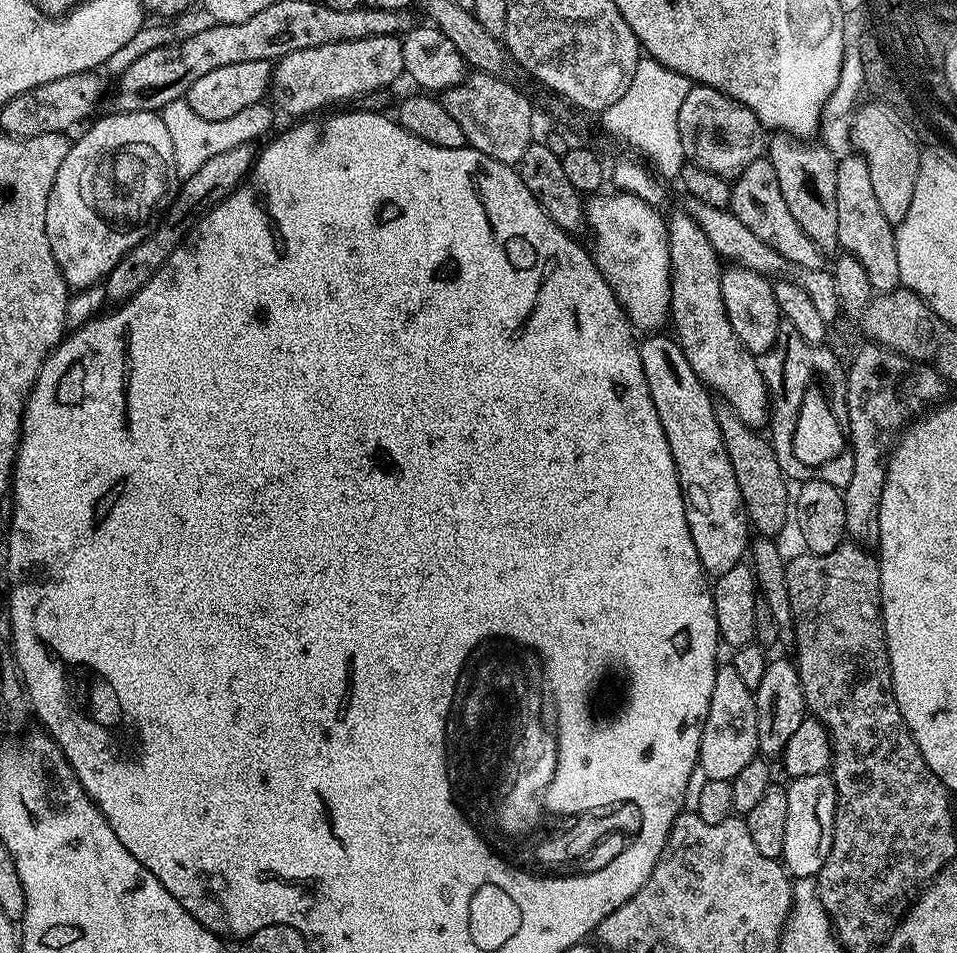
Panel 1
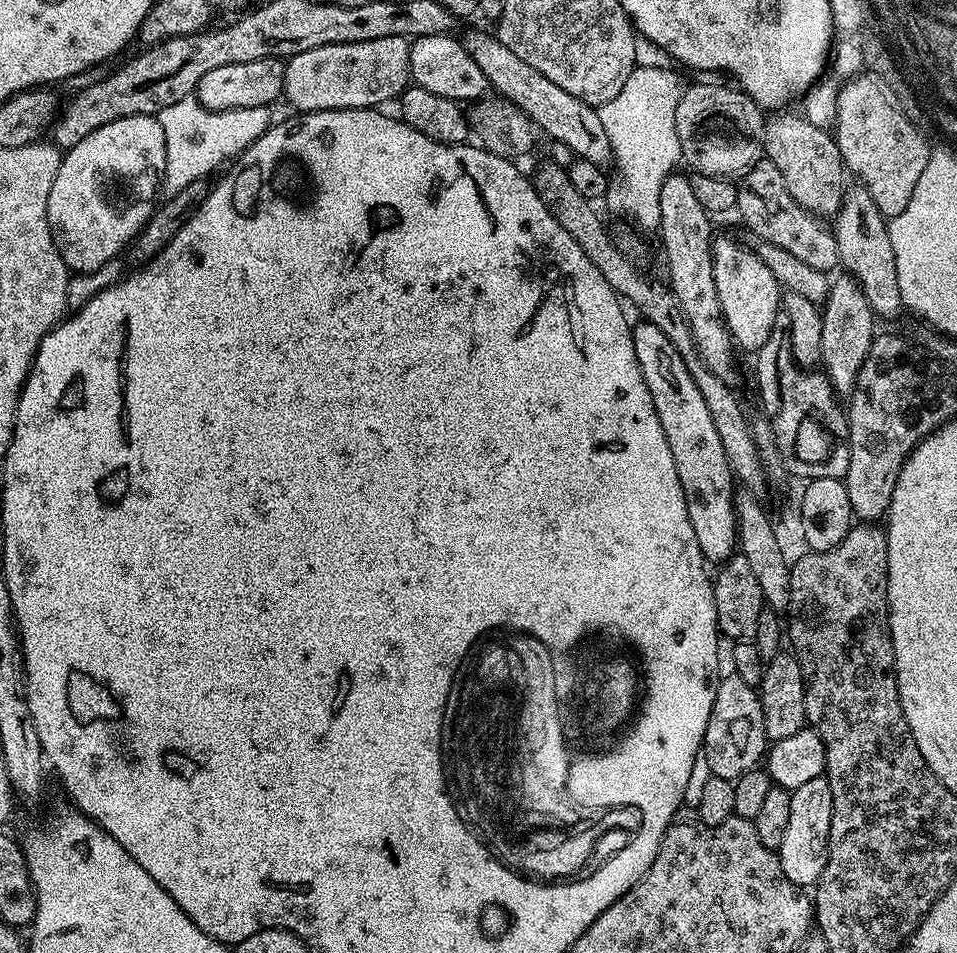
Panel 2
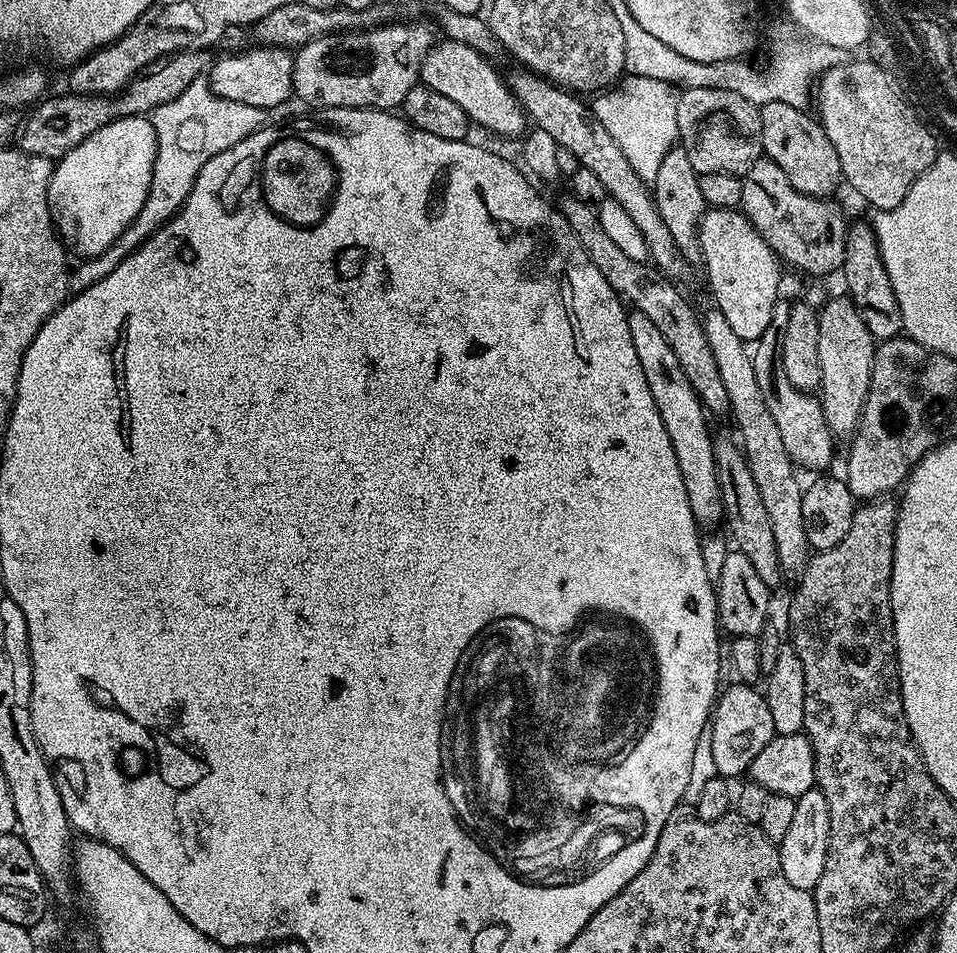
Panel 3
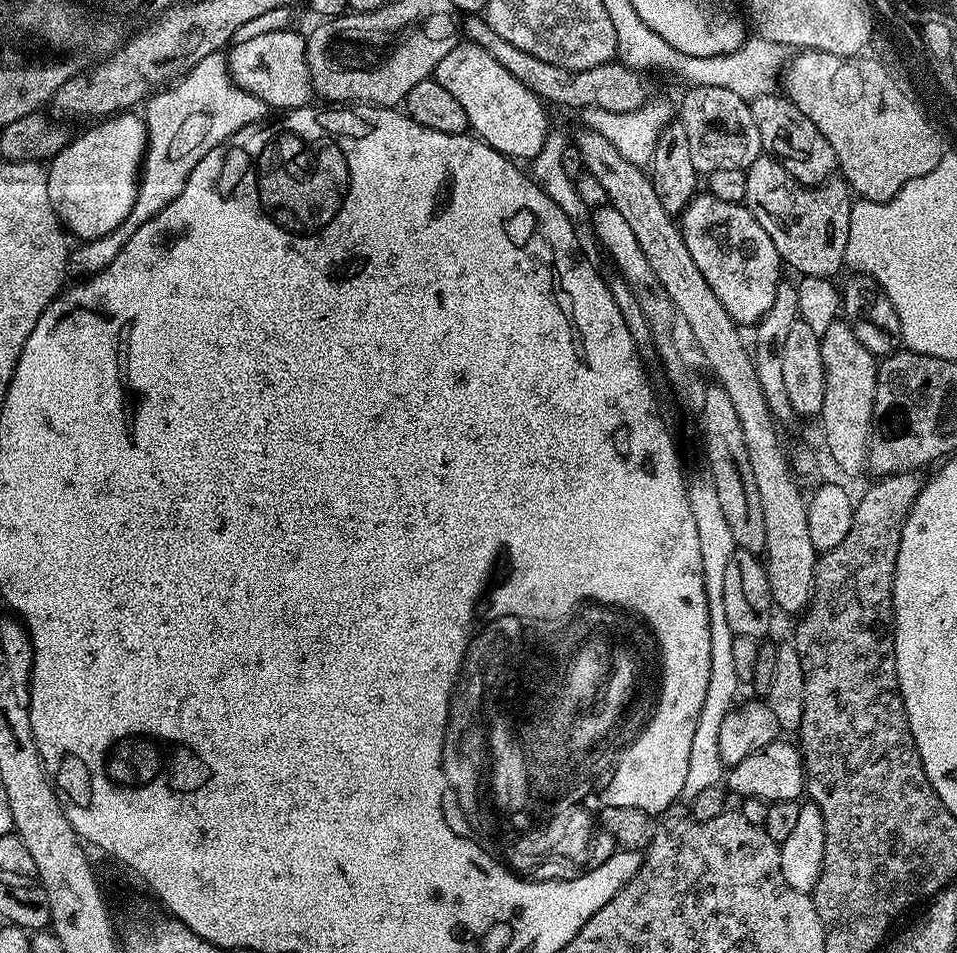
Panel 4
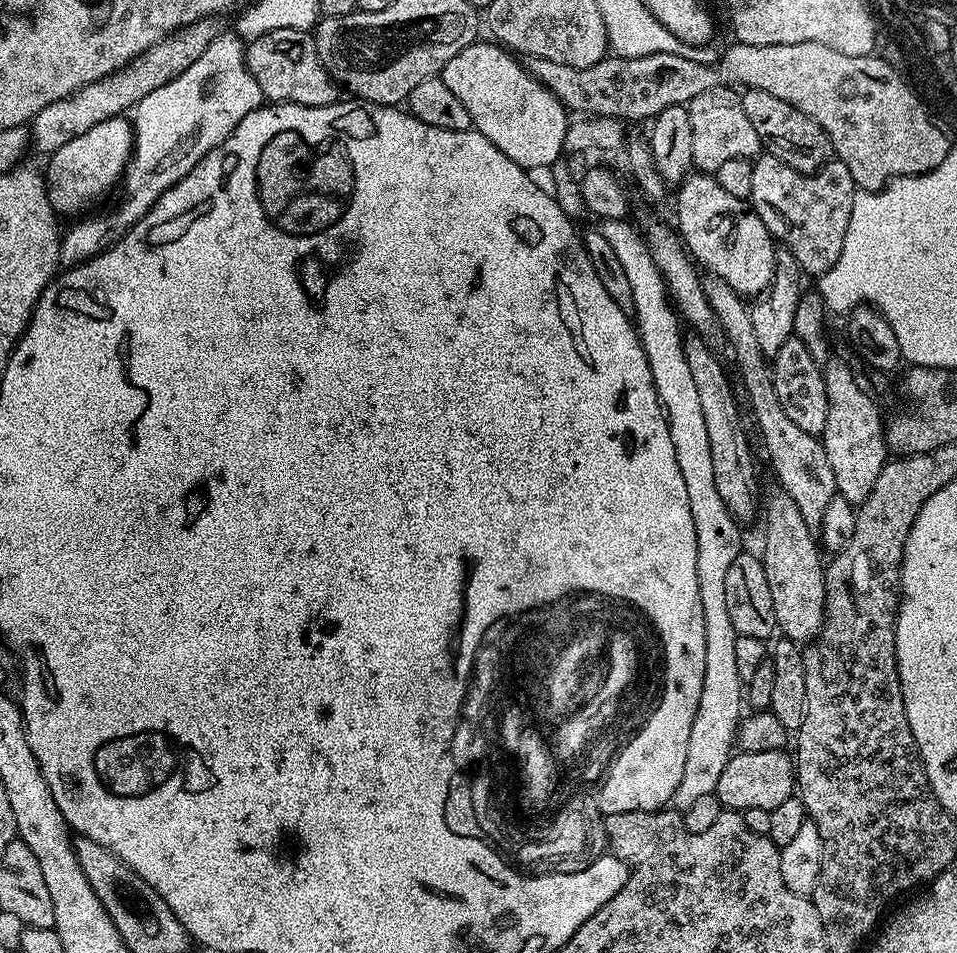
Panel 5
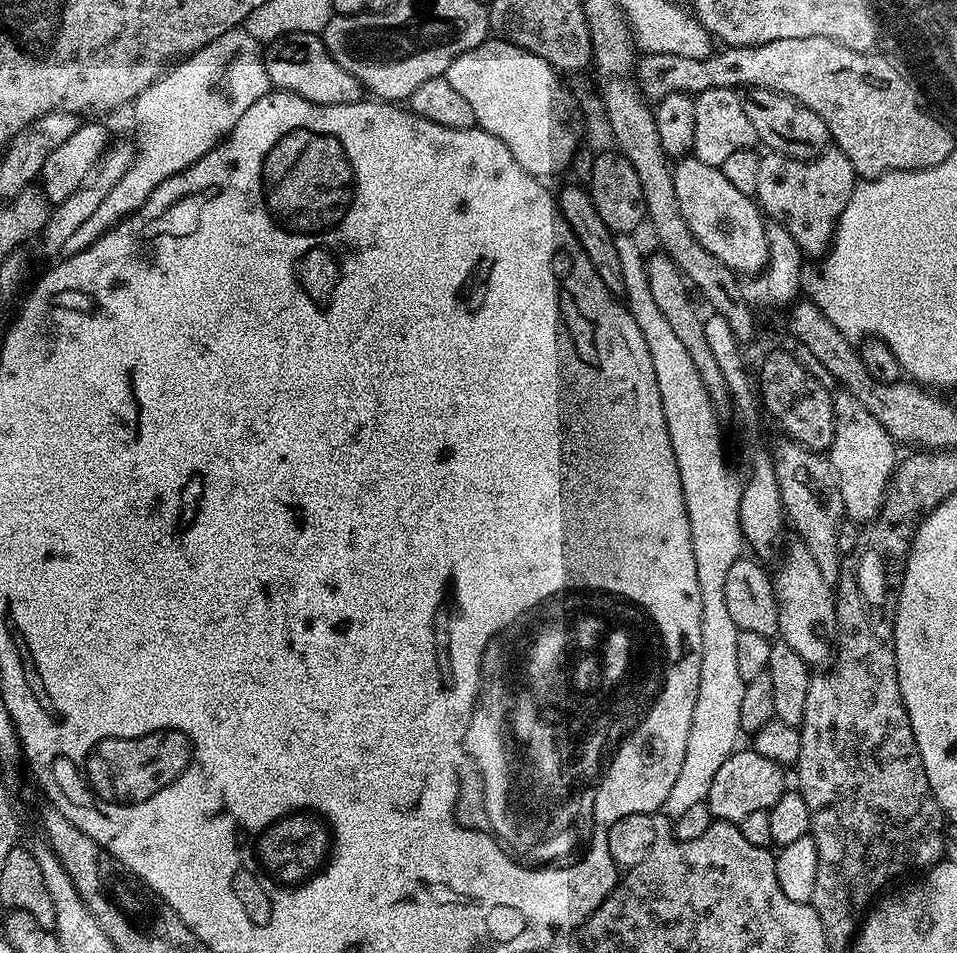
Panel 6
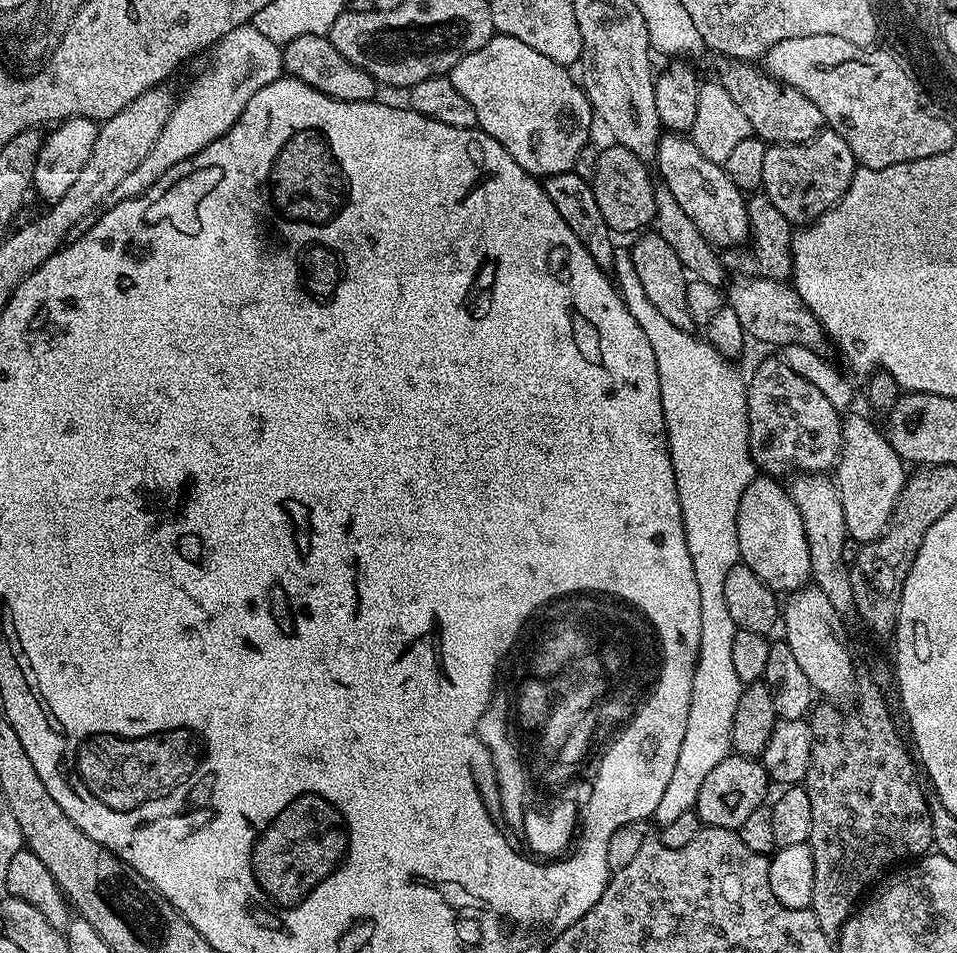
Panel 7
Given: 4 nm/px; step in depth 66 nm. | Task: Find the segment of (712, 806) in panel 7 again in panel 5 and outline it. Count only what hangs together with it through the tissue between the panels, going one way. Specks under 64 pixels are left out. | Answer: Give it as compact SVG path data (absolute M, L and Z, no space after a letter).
M758 750L757 752L737 751L726 762L726 770L718 777L716 797L728 810L757 808L770 811L774 806L786 802L794 795L796 788L796 770L791 755L784 750Z

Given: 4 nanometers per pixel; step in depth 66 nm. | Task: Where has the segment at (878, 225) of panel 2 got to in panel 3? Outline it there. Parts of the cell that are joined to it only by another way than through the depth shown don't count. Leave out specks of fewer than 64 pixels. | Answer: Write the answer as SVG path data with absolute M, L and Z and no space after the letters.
M853 223L849 227L842 269L843 276L844 284L848 288L846 289L847 295L862 314L863 321L866 322L872 336L881 341L899 335L903 329L903 312L898 306L893 283L890 282L890 274L886 274L886 266L880 257L880 247L876 236L867 223Z

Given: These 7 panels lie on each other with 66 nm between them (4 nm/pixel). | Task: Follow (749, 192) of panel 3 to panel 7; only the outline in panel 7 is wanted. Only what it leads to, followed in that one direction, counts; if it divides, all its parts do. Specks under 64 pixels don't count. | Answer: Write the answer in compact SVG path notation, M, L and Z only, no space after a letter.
M825 127L804 144L773 144L762 165L762 192L778 206L789 224L807 226L836 207L850 186L858 165L842 134Z

